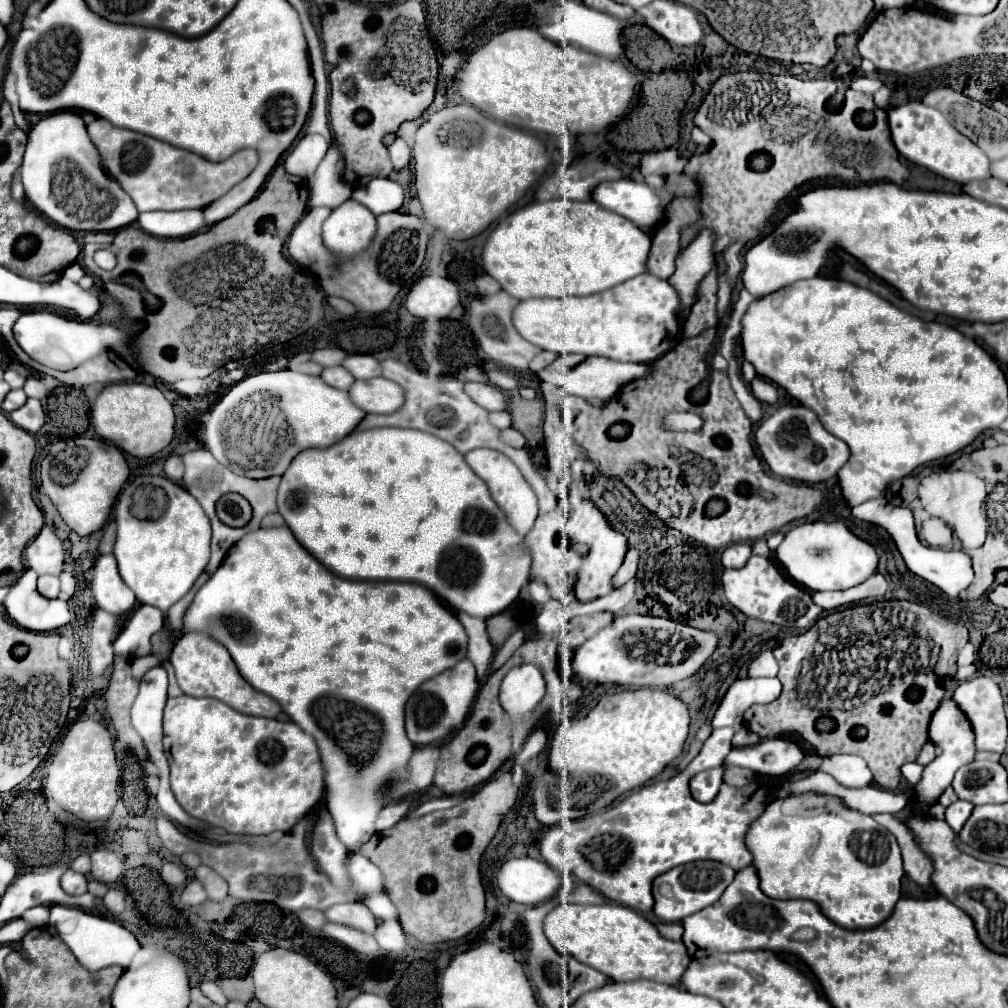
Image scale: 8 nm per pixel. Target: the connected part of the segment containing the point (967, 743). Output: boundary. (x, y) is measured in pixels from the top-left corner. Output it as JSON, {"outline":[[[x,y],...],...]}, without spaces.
{"outline":[[[944,698],[938,706],[938,710],[932,714],[930,720],[930,728],[928,728],[930,740],[938,746],[942,746],[942,756],[936,756],[930,764],[924,766],[922,778],[918,782],[918,786],[914,788],[914,798],[918,800],[918,804],[934,804],[934,800],[938,800],[942,796],[942,792],[950,786],[956,770],[964,764],[970,764],[974,760],[976,748],[974,748],[974,732],[966,720],[966,716],[960,712],[960,708],[952,702],[952,698]]]}

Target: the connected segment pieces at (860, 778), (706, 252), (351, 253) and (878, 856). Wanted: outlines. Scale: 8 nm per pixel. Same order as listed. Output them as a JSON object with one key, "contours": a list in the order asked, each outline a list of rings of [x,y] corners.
{"contours":[[[[860,756],[824,758],[824,764],[820,770],[832,774],[842,786],[848,786],[848,788],[866,788],[874,784],[874,776],[868,764]]],[[[702,228],[696,238],[676,256],[676,272],[670,276],[670,284],[680,296],[679,314],[684,320],[688,319],[696,301],[698,284],[714,267],[712,249],[715,239],[716,235],[711,230]]],[[[348,200],[324,222],[324,244],[342,262],[364,252],[376,234],[376,216],[366,206]]],[[[804,792],[804,794],[790,794],[786,796],[784,800],[778,798],[774,802],[770,802],[762,816],[758,816],[758,820],[754,820],[754,824],[750,826],[750,832],[746,832],[746,846],[750,848],[752,852],[752,864],[760,876],[760,890],[770,896],[770,898],[806,898],[806,900],[814,900],[816,904],[820,904],[820,908],[824,910],[824,914],[836,922],[838,926],[842,928],[848,928],[848,930],[864,930],[864,928],[874,928],[878,924],[882,924],[894,910],[894,904],[898,902],[900,898],[900,880],[904,876],[904,870],[902,870],[902,858],[900,858],[900,848],[898,848],[898,842],[896,838],[886,832],[872,816],[866,816],[866,814],[860,814],[848,806],[844,806],[840,800],[836,798],[828,798],[826,800],[826,794],[820,794],[820,792]]]]}

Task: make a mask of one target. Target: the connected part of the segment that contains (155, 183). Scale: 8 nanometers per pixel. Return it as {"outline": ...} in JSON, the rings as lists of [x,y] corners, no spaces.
{"outline":[[[96,118],[88,124],[88,136],[100,152],[102,166],[134,200],[138,212],[206,208],[210,202],[224,196],[232,186],[242,182],[258,162],[258,152],[254,150],[240,150],[224,162],[210,162],[198,154],[156,138],[116,128],[104,118]]]}

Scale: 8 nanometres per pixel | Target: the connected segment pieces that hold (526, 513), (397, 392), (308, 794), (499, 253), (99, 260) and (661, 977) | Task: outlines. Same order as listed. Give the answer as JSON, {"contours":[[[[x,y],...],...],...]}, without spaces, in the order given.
{"contours":[[[[476,448],[476,450],[468,452],[464,458],[466,458],[468,466],[474,470],[474,474],[486,482],[494,502],[502,508],[502,512],[506,512],[506,520],[510,520],[510,526],[514,526],[514,530],[520,536],[526,536],[538,516],[538,502],[536,502],[536,494],[532,492],[532,488],[528,486],[524,476],[520,474],[516,464],[502,452],[490,450],[490,448]]],[[[386,378],[356,380],[348,394],[350,400],[368,414],[392,414],[404,404],[404,390]]],[[[178,696],[178,698],[168,698],[166,708],[164,708],[164,752],[166,758],[170,762],[170,786],[172,792],[178,800],[178,804],[192,816],[198,820],[208,822],[210,826],[218,826],[224,828],[226,832],[232,834],[270,834],[270,832],[288,832],[298,820],[302,820],[324,796],[324,772],[322,772],[322,762],[318,756],[318,746],[314,744],[314,738],[306,732],[302,732],[302,728],[298,728],[298,724],[294,722],[280,722],[280,720],[270,720],[270,718],[258,718],[258,716],[246,716],[236,712],[234,708],[226,706],[224,702],[216,700],[216,698],[194,698],[194,696]]],[[[560,198],[548,202],[530,202],[502,218],[484,242],[482,268],[502,286],[502,290],[518,300],[590,296],[646,272],[650,246],[652,238],[628,218],[602,208],[596,202],[574,202]]],[[[98,250],[98,252],[96,252],[96,264],[98,264],[100,268],[112,270],[112,268],[116,266],[116,256],[114,256],[110,250]]],[[[604,902],[604,904],[558,904],[544,918],[544,934],[550,944],[568,956],[574,956],[578,962],[592,966],[594,970],[606,974],[614,982],[628,980],[654,980],[670,986],[680,984],[680,976],[690,964],[684,942],[672,942],[658,934],[656,926],[646,920],[636,910]]]]}

